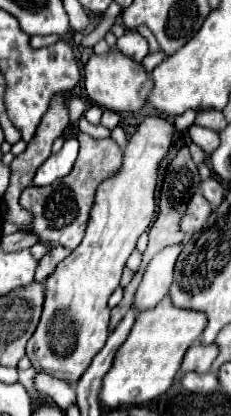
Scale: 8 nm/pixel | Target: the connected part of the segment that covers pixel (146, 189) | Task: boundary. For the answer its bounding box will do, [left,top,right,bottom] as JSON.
[27,114,175,384]

